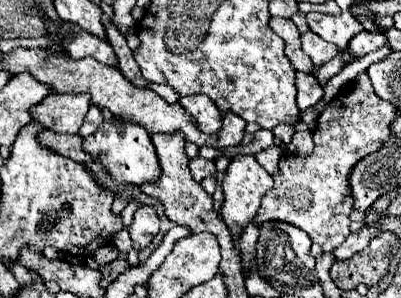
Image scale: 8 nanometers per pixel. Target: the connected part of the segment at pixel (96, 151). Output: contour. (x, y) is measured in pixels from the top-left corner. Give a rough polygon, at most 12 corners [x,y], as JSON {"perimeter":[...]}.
{"perimeter":[[105,121],[85,153],[117,183],[157,183],[161,167],[145,129]]}

